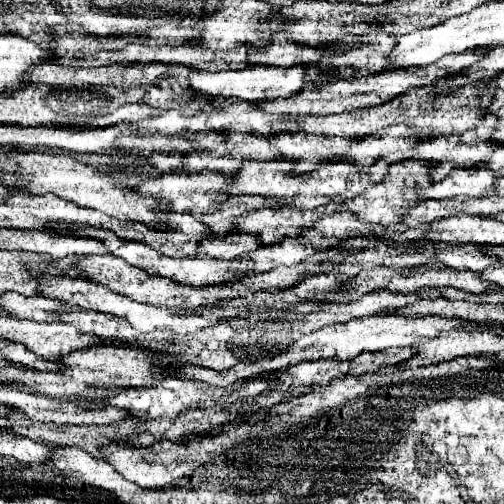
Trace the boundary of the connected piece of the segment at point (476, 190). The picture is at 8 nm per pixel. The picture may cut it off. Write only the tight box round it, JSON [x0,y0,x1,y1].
[421,168,499,198]

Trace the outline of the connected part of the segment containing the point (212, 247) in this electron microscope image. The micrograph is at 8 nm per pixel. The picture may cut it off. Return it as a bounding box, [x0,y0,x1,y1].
[197,234,263,260]

